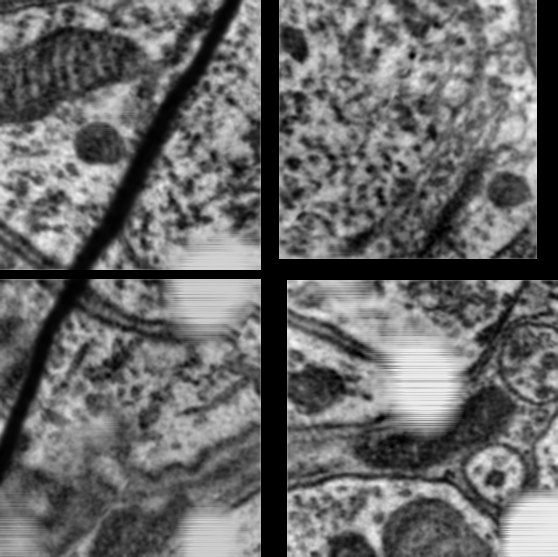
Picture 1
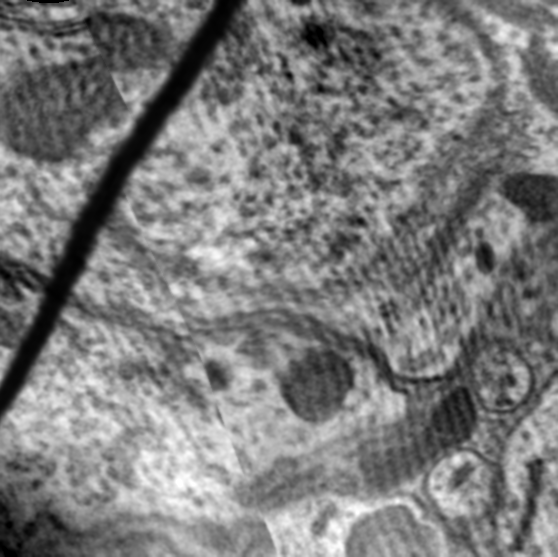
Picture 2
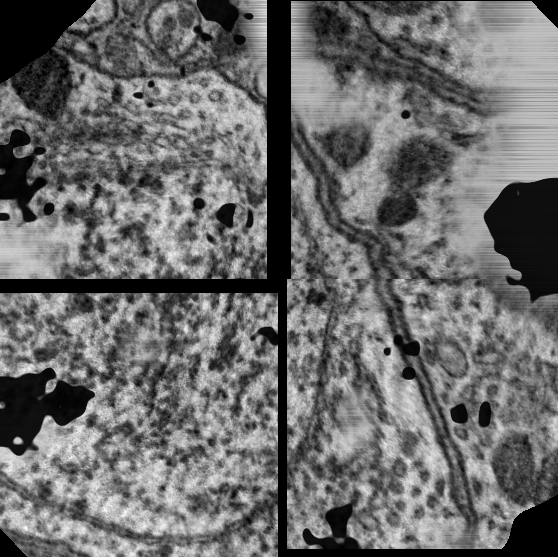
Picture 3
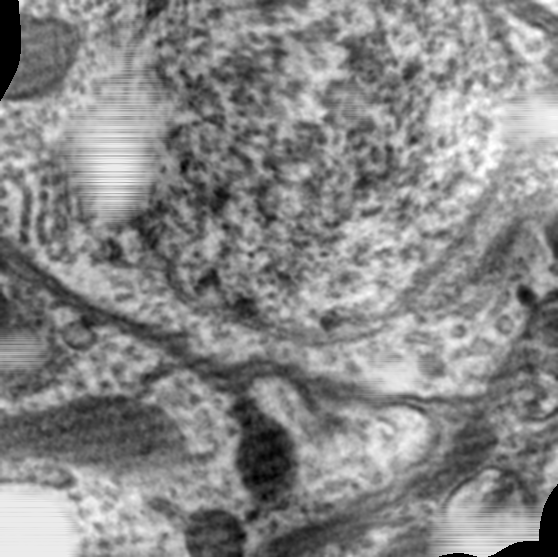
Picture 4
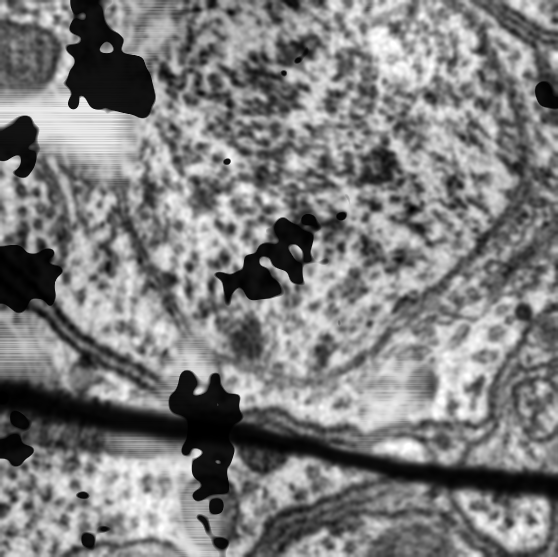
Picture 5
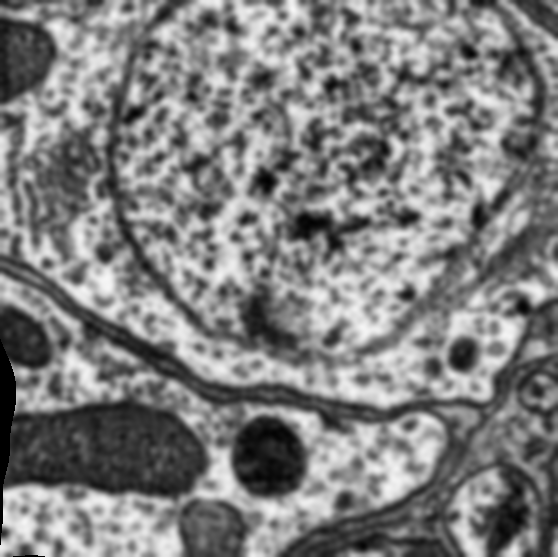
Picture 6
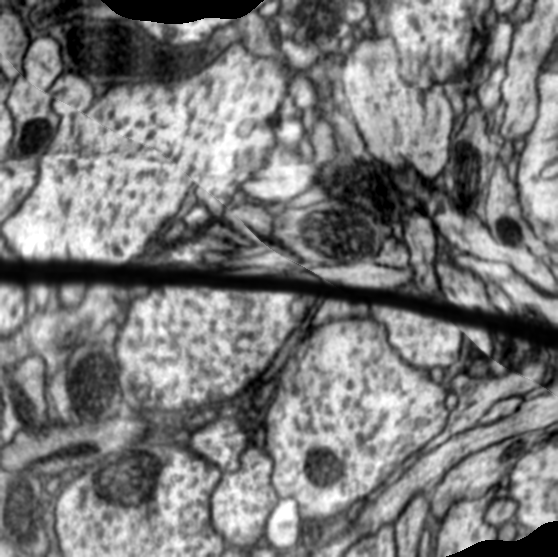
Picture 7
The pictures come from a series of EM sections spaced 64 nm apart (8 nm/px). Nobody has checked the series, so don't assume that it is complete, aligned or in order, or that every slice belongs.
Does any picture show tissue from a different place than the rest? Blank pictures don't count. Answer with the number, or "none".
7

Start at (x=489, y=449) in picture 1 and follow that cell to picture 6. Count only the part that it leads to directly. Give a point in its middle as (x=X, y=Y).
(x=495, y=517)

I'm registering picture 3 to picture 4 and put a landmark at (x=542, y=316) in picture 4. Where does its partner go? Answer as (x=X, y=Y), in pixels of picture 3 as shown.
(x=120, y=65)

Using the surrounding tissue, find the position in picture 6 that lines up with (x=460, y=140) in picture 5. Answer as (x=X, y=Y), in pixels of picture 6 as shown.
(x=465, y=127)

